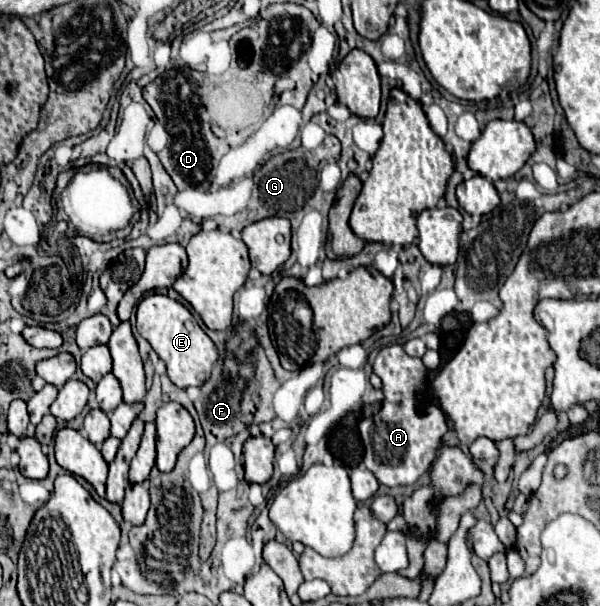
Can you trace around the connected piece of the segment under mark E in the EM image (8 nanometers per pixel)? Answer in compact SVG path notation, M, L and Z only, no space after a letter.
M162 294L146 296L136 310L136 330L152 344L156 354L164 360L168 378L178 388L202 386L210 378L212 366L218 360L218 350L214 342L206 336L206 332L200 328L192 312L180 302Z

